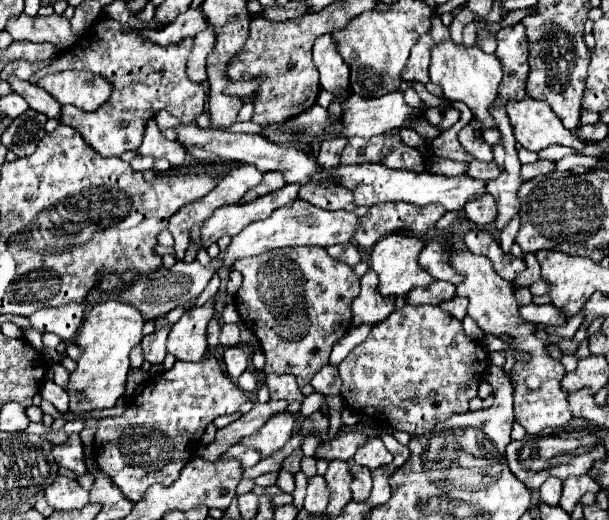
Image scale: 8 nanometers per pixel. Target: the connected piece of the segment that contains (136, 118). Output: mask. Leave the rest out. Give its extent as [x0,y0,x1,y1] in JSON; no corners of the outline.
[31,16,207,158]

